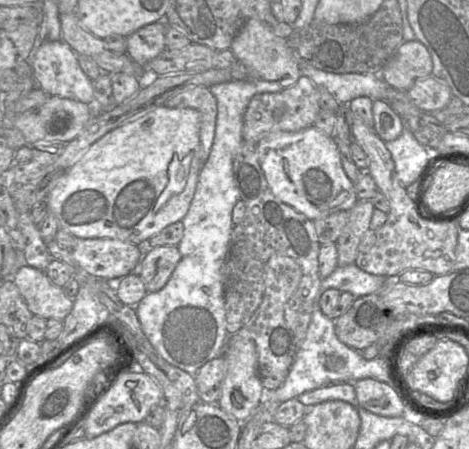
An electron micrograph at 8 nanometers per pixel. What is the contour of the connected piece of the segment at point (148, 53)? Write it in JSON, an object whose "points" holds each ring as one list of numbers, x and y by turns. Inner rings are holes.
{"points":[[167,22,146,25,126,37,127,54,138,65,144,66,166,49]]}

